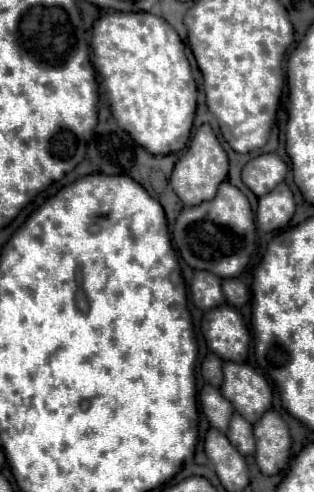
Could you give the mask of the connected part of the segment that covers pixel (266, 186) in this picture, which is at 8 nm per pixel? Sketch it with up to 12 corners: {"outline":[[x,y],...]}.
{"outline":[[260,154],[242,168],[242,182],[268,194],[284,180],[278,154]]}

